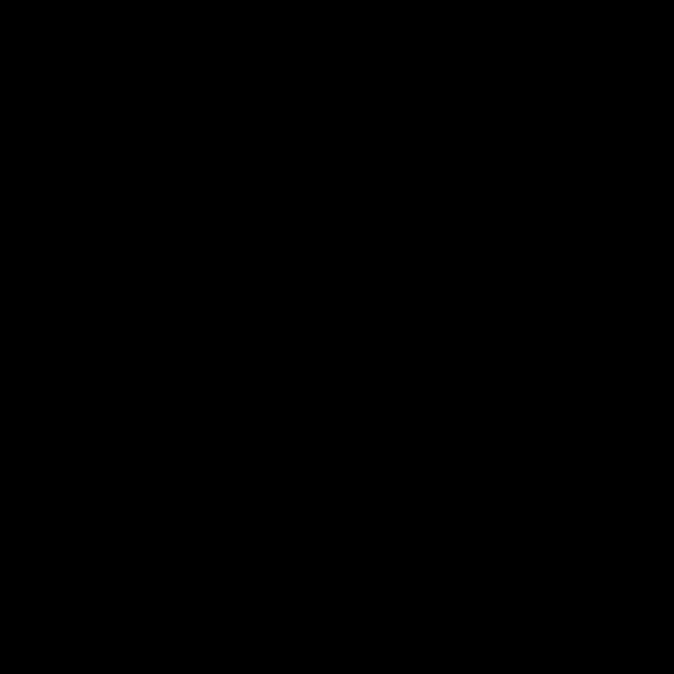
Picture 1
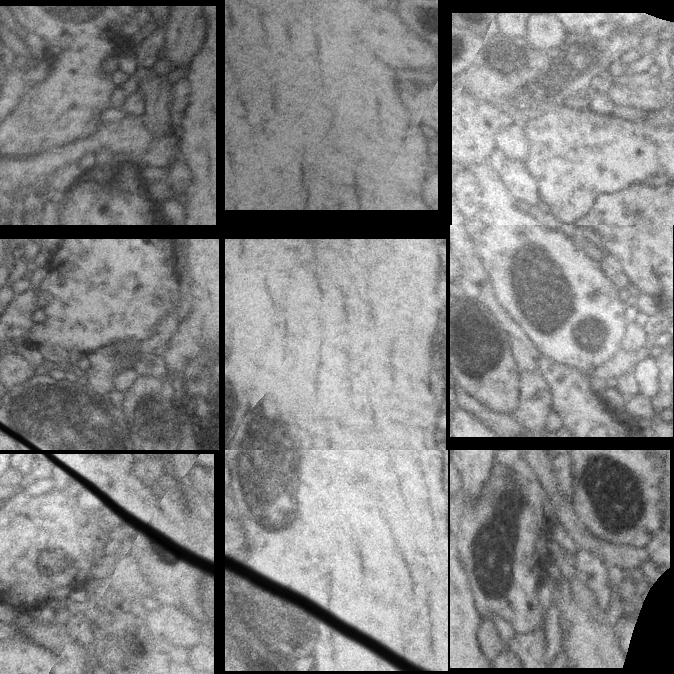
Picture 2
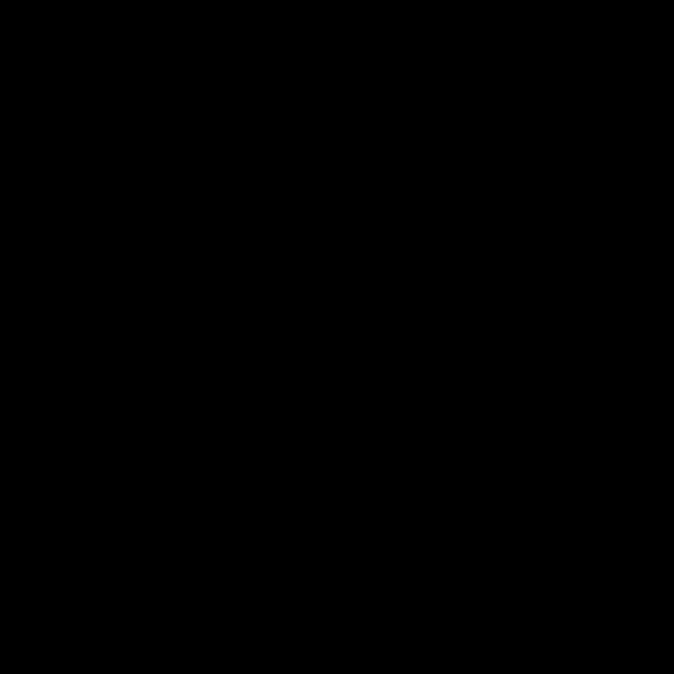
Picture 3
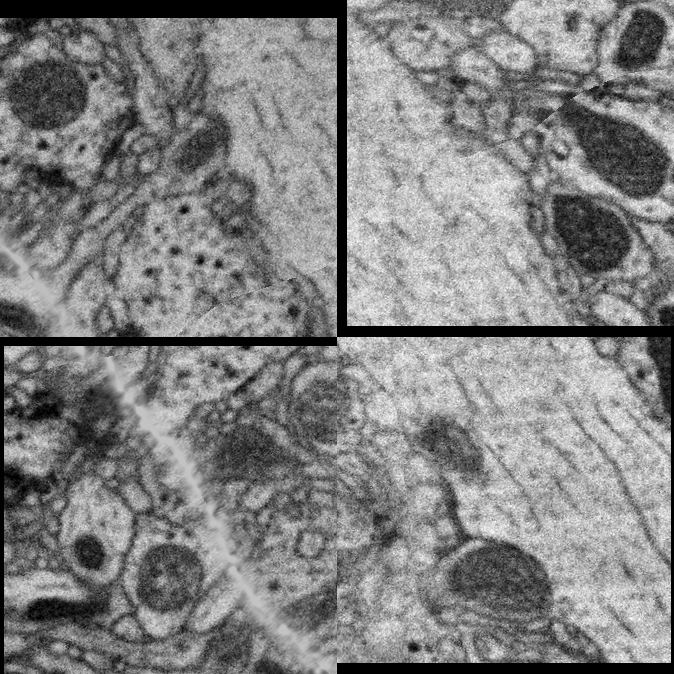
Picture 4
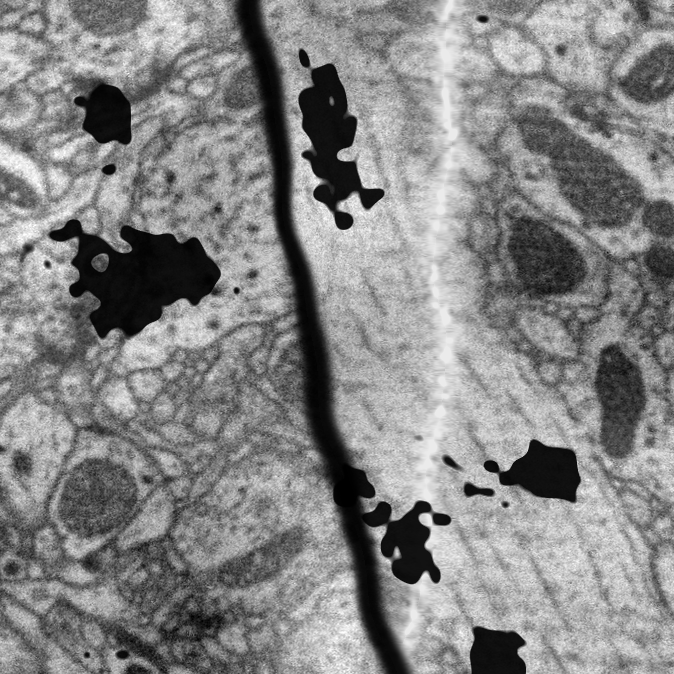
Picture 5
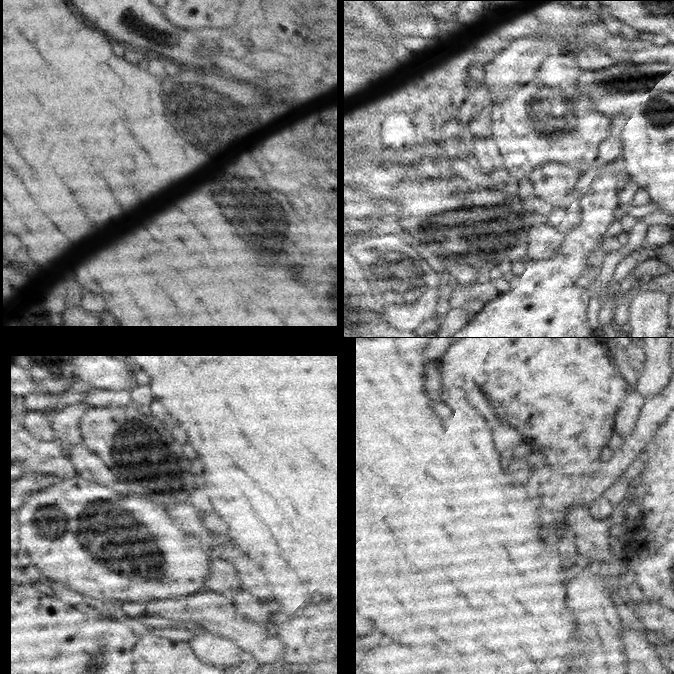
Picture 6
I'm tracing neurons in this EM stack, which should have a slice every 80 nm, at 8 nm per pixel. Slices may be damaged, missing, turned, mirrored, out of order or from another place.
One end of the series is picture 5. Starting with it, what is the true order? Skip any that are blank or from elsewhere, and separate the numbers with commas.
5, 4, 6, 2

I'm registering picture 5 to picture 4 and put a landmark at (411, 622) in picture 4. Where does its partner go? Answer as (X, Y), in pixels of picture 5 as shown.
(353, 620)

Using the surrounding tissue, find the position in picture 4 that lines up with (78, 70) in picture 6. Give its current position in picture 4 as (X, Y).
(635, 626)

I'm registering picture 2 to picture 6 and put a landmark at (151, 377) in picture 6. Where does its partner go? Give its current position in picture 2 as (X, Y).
(428, 430)

